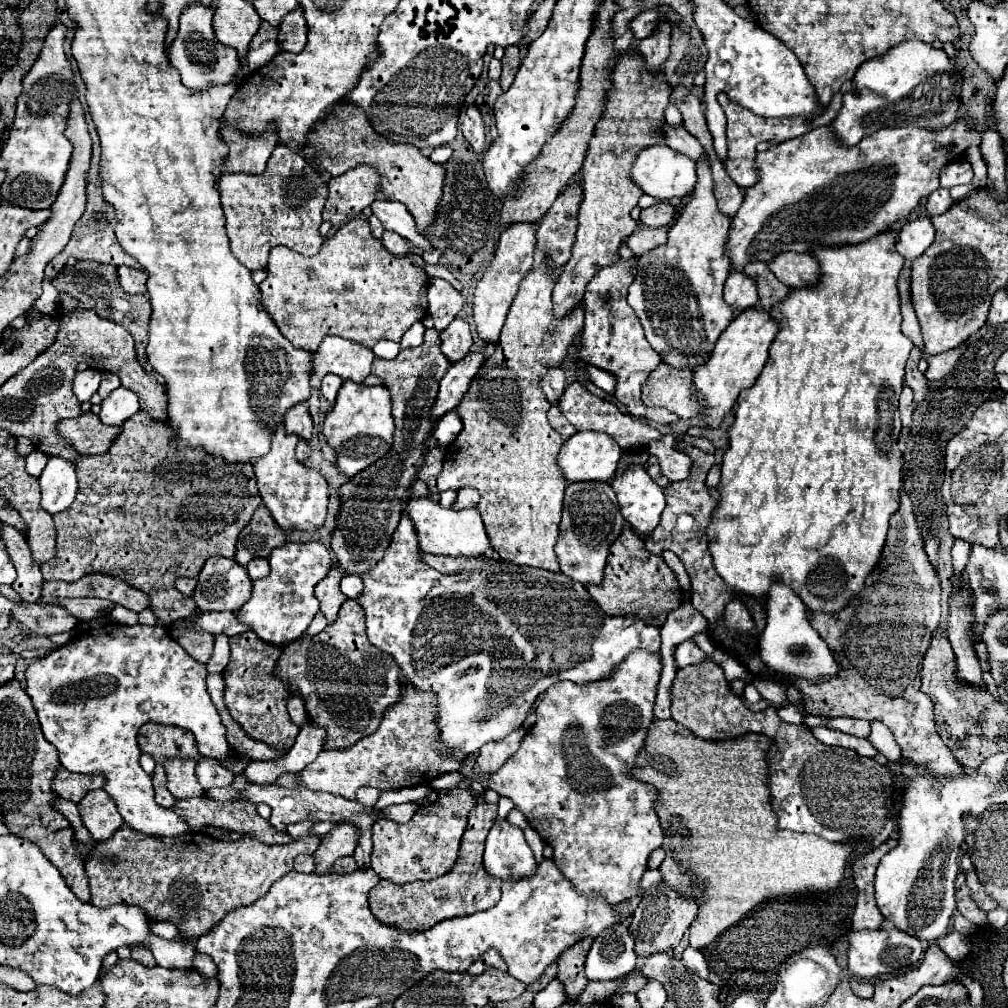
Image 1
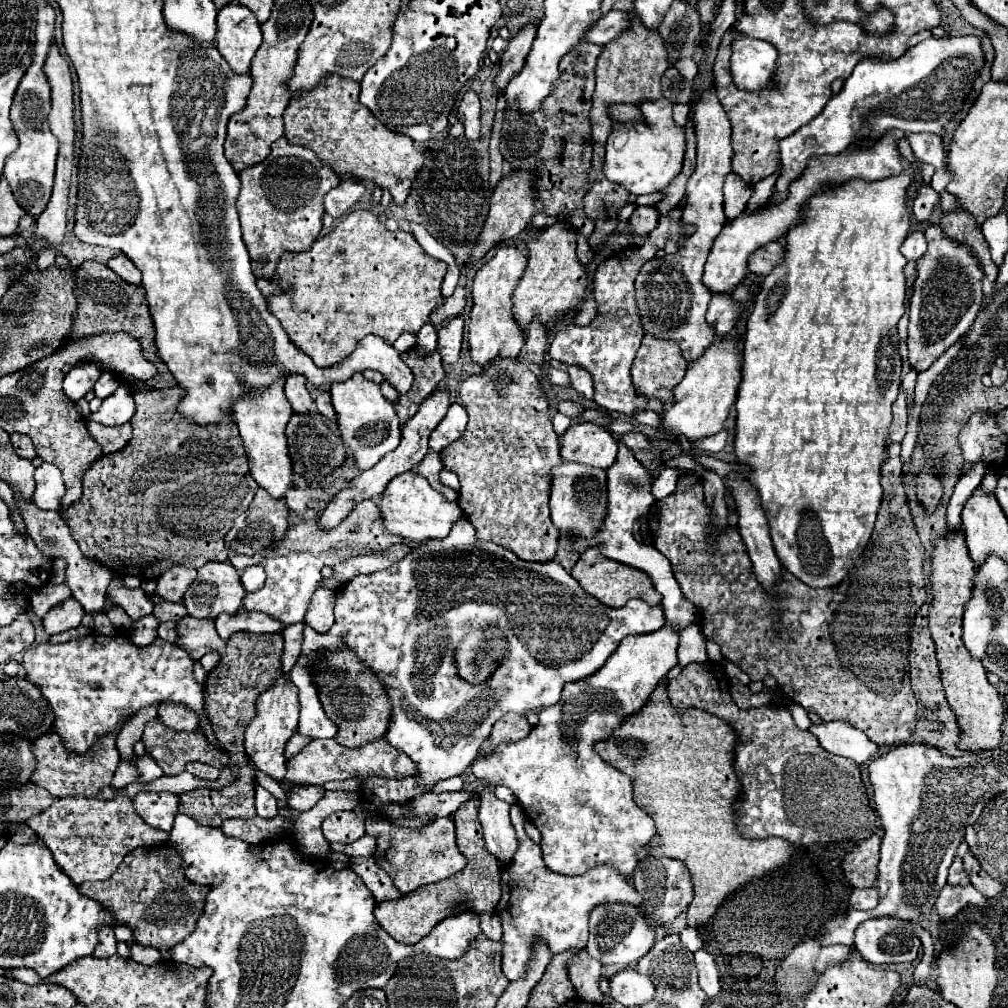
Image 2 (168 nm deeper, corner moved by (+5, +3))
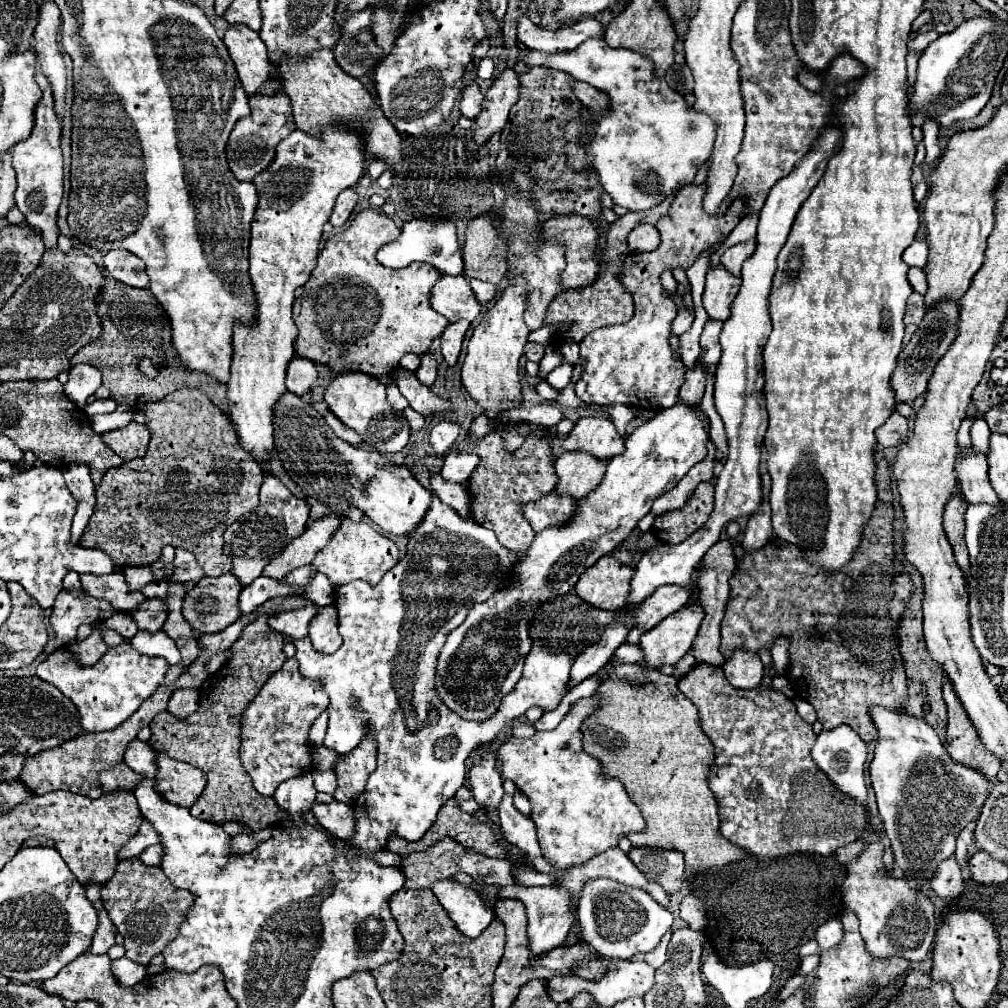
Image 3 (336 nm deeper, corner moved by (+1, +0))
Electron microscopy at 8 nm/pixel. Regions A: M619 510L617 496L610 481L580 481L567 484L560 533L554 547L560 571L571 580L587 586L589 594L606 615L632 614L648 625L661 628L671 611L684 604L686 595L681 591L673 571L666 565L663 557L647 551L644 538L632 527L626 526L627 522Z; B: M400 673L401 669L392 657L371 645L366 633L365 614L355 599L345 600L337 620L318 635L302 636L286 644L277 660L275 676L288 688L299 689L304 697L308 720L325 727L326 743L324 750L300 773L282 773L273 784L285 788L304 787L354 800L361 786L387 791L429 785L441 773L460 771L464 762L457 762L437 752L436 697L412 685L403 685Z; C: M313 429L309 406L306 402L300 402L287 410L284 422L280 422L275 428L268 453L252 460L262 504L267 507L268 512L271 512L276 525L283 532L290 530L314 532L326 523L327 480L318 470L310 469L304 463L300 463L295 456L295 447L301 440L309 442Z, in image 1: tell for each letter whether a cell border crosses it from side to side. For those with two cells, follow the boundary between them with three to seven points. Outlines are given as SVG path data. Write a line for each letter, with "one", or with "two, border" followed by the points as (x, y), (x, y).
A: two, border (626, 526), (608, 549), (601, 580), (598, 583), (590, 583), (587, 586)
B: two, border (403, 685), (398, 701), (384, 713), (378, 727), (373, 732), (344, 748), (324, 749)
C: two, border (284, 422), (283, 428), (288, 433), (294, 433), (301, 439)

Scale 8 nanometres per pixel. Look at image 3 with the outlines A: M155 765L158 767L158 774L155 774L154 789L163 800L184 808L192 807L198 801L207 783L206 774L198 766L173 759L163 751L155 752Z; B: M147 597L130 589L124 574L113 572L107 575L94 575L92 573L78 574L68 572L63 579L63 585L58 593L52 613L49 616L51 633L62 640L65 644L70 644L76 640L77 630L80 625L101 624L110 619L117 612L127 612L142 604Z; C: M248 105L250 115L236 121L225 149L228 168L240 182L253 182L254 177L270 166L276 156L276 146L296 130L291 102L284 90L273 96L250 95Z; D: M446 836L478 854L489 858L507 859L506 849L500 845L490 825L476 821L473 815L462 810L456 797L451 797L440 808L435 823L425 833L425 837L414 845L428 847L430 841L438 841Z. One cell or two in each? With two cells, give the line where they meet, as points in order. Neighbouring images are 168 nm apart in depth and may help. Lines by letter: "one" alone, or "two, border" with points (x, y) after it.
A: one
B: two, border (79, 574), (78, 578), (84, 589), (94, 597), (104, 598), (117, 611)
C: one
D: one

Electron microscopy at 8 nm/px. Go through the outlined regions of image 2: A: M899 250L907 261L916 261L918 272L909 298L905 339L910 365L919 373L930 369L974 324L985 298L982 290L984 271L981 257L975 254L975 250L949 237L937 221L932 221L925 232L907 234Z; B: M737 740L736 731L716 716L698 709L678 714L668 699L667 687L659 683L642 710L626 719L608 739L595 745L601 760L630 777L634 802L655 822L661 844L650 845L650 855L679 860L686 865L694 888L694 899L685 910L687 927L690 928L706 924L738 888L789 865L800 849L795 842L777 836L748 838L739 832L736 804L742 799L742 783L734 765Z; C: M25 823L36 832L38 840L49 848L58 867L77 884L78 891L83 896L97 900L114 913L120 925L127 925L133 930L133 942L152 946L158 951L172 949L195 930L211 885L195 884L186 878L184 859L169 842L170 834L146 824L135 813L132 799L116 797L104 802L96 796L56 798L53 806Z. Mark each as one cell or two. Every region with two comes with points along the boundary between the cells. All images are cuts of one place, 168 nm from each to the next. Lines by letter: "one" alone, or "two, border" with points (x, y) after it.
A: two, border (925, 232), (926, 248), (917, 261)
B: one
C: two, border (168, 841), (136, 847), (121, 860), (114, 873), (107, 879), (85, 880), (77, 885)

